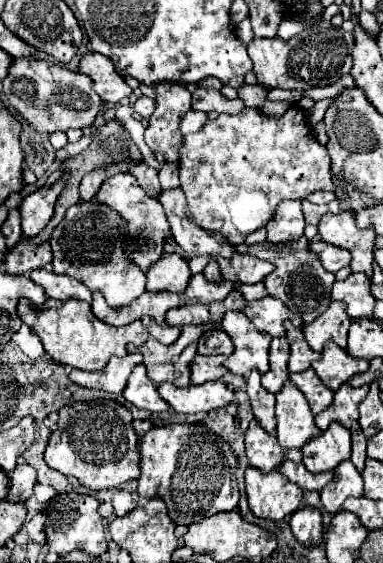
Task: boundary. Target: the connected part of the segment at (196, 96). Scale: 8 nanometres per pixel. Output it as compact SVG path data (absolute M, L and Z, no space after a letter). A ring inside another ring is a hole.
M197 88L193 92L193 110L203 110L203 112L229 112L229 114L237 114L241 112L245 106L243 106L243 100L241 98L235 98L235 100L227 100L221 96L219 90L215 88Z

